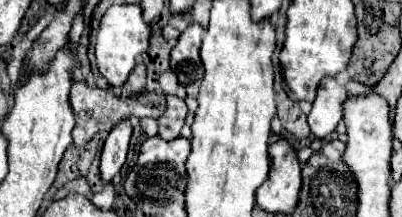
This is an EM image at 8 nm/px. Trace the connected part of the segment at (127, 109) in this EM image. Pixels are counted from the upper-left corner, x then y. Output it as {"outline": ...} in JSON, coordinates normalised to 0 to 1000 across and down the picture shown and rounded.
{"outline":[[[182,373],[182,410],[172,429],[172,475],[182,493],[187,530],[187,594],[182,594],[182,677],[206,677],[221,659],[241,613],[266,613],[281,567],[316,539],[400,539],[400,512],[410,512],[410,456],[396,447],[396,465],[366,456],[366,419],[351,438],[331,438],[331,456],[301,456],[281,429],[281,401],[251,410],[251,401],[221,401],[211,373]]]}

